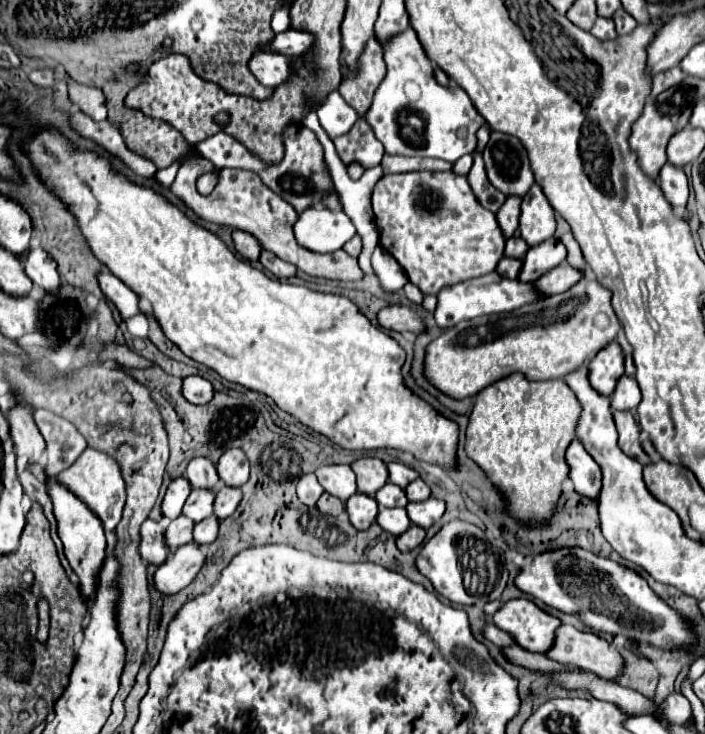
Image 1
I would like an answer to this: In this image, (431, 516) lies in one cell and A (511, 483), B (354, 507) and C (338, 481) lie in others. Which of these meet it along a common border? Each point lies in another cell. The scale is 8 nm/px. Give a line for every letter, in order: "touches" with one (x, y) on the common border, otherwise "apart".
A: apart
B: apart
C: apart

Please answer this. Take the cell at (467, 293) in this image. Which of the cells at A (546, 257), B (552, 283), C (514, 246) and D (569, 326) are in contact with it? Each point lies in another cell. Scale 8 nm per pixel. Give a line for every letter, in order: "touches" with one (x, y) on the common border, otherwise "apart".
A: touches (524, 282)
B: touches (535, 290)
C: apart
D: touches (498, 312)

